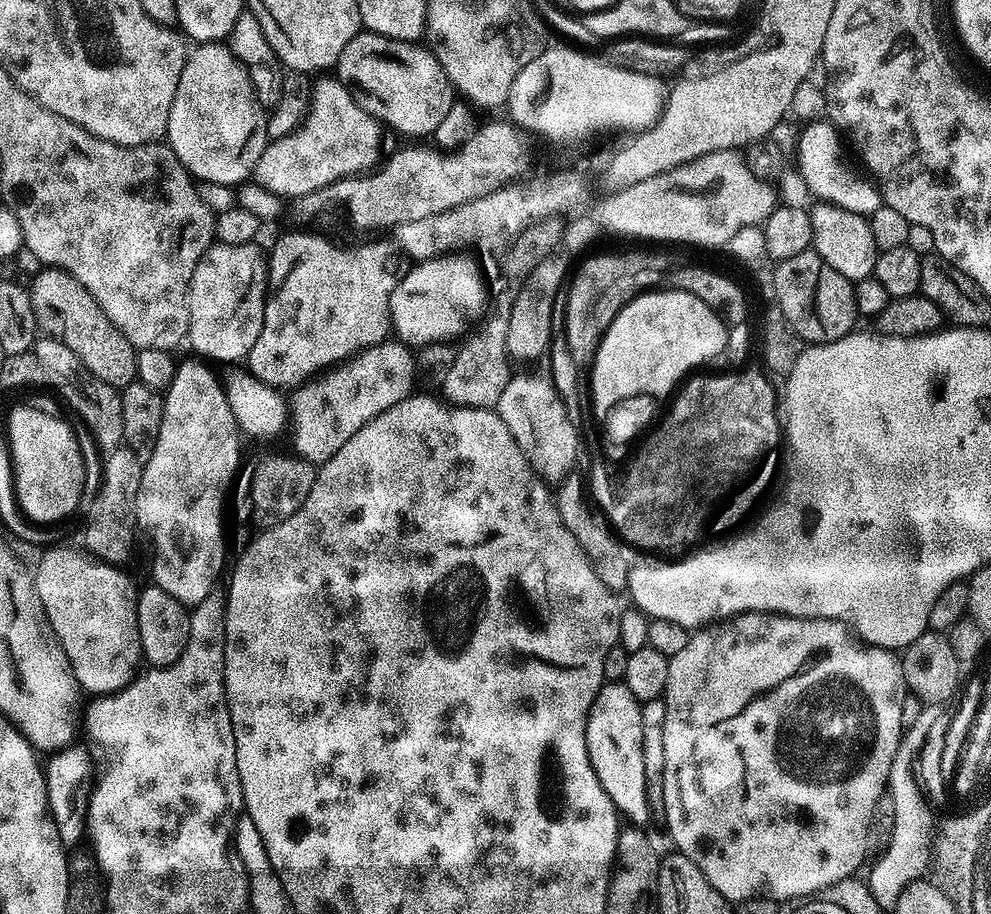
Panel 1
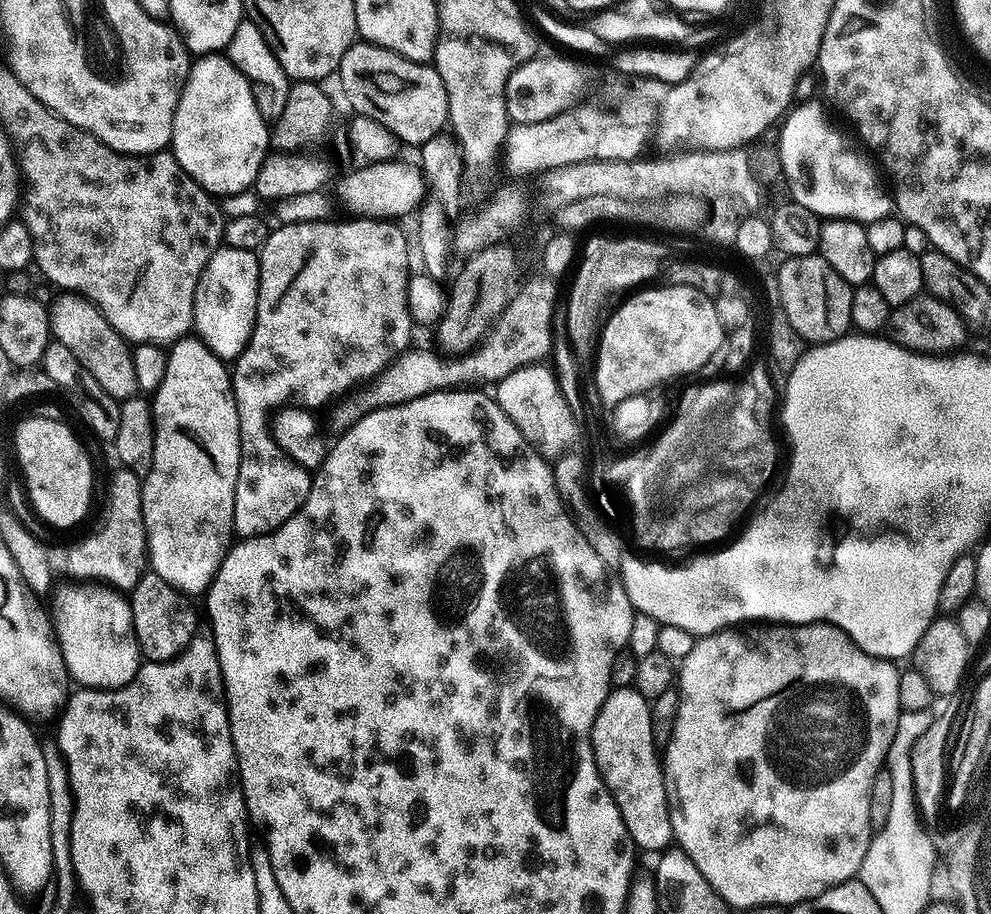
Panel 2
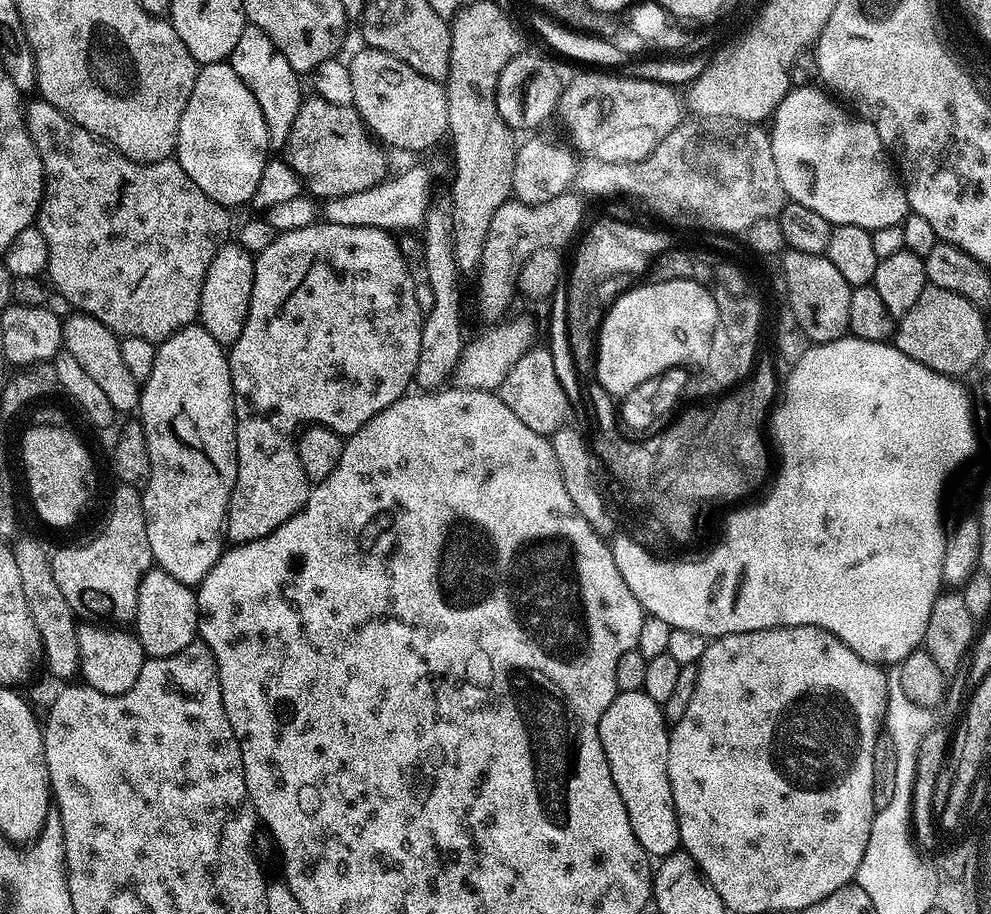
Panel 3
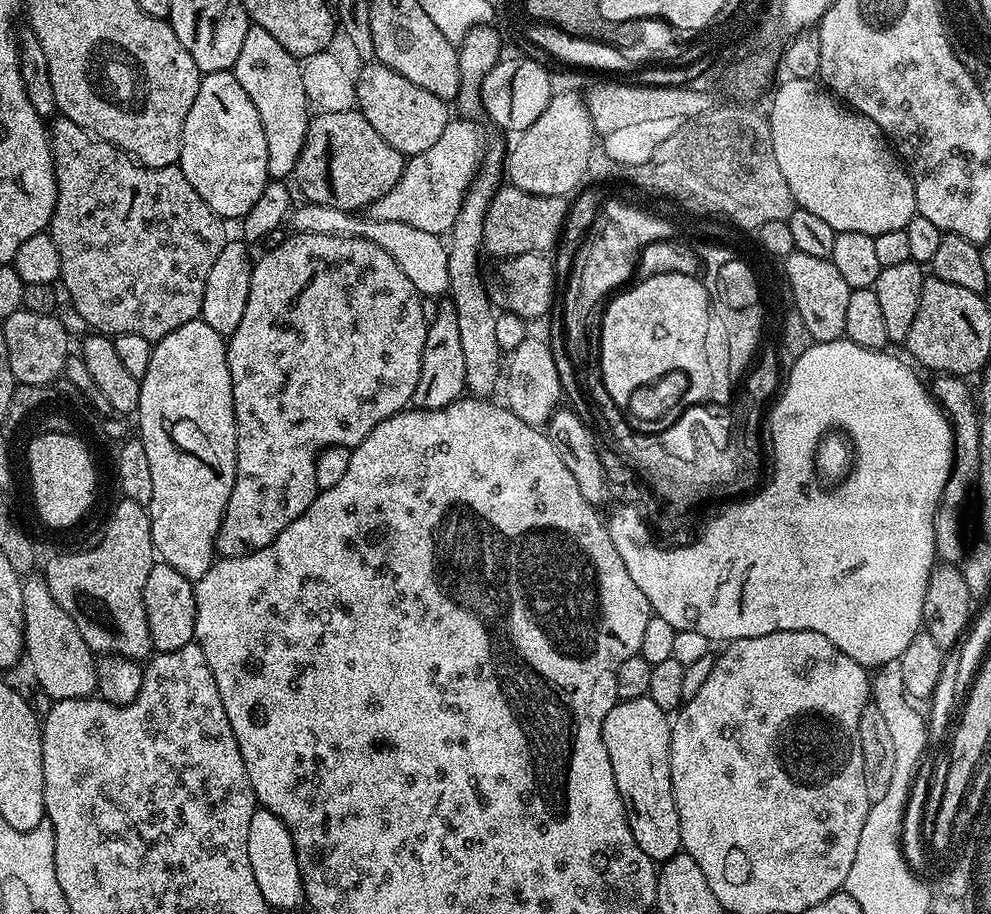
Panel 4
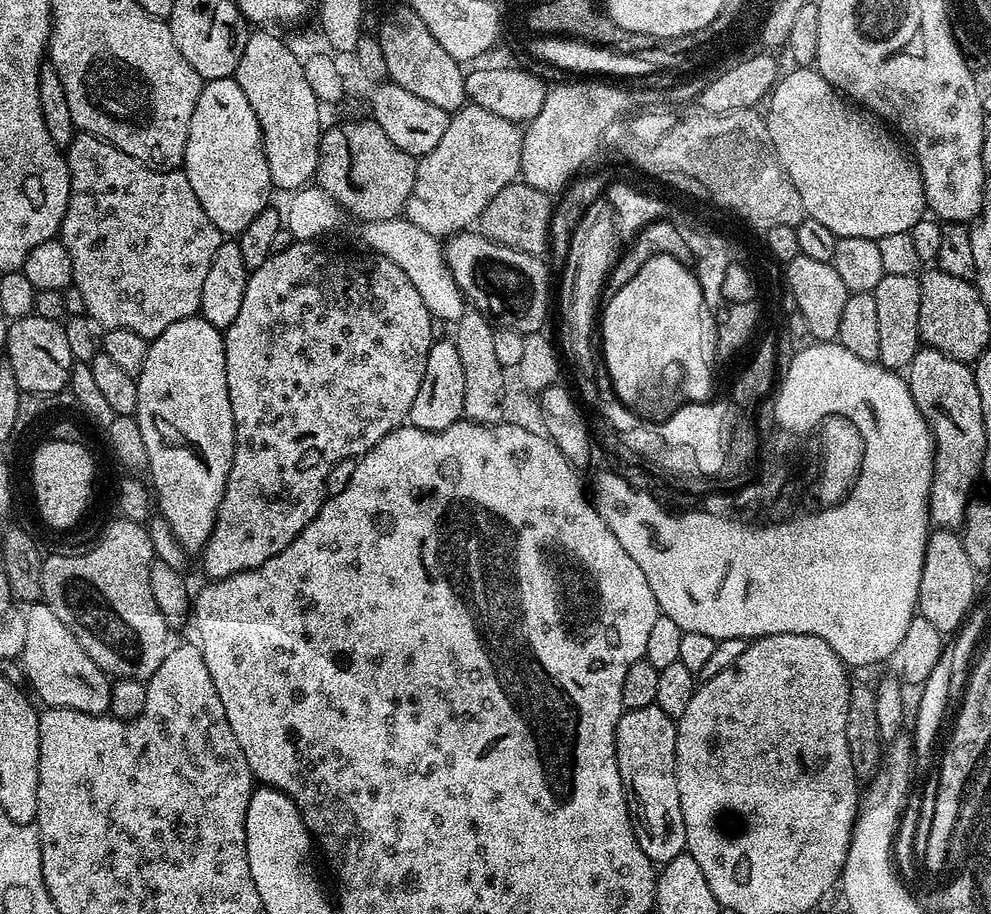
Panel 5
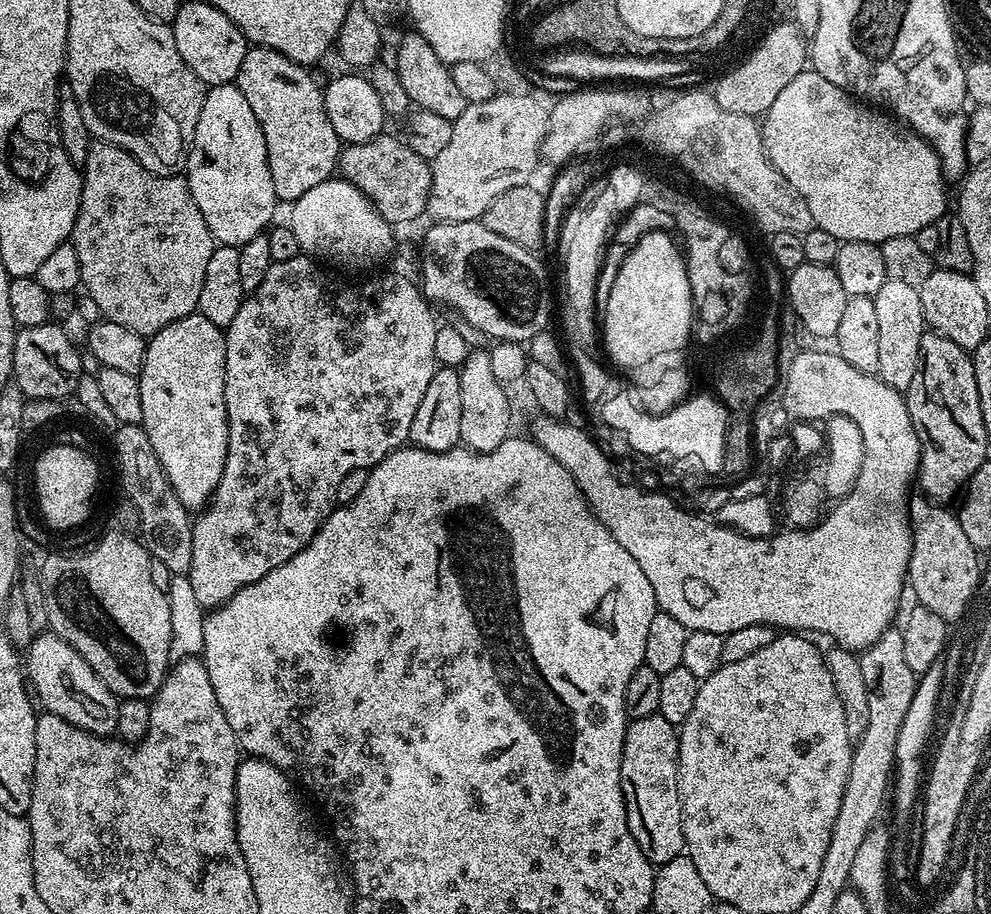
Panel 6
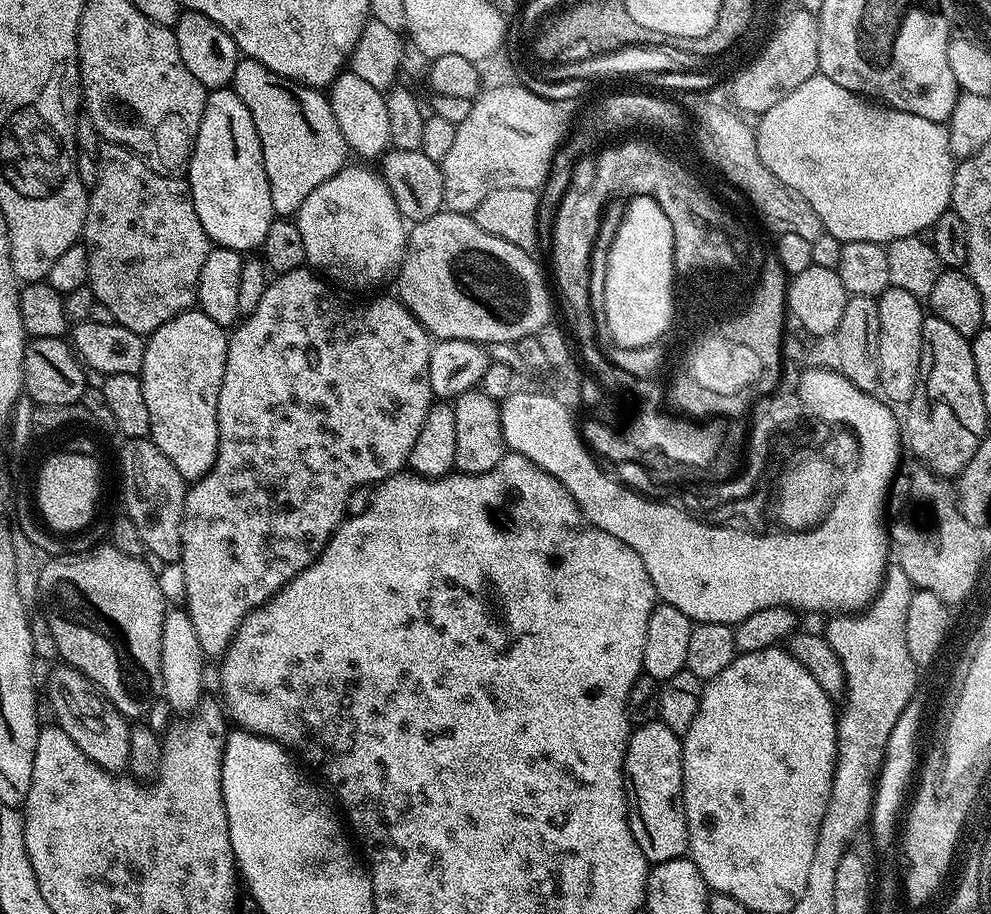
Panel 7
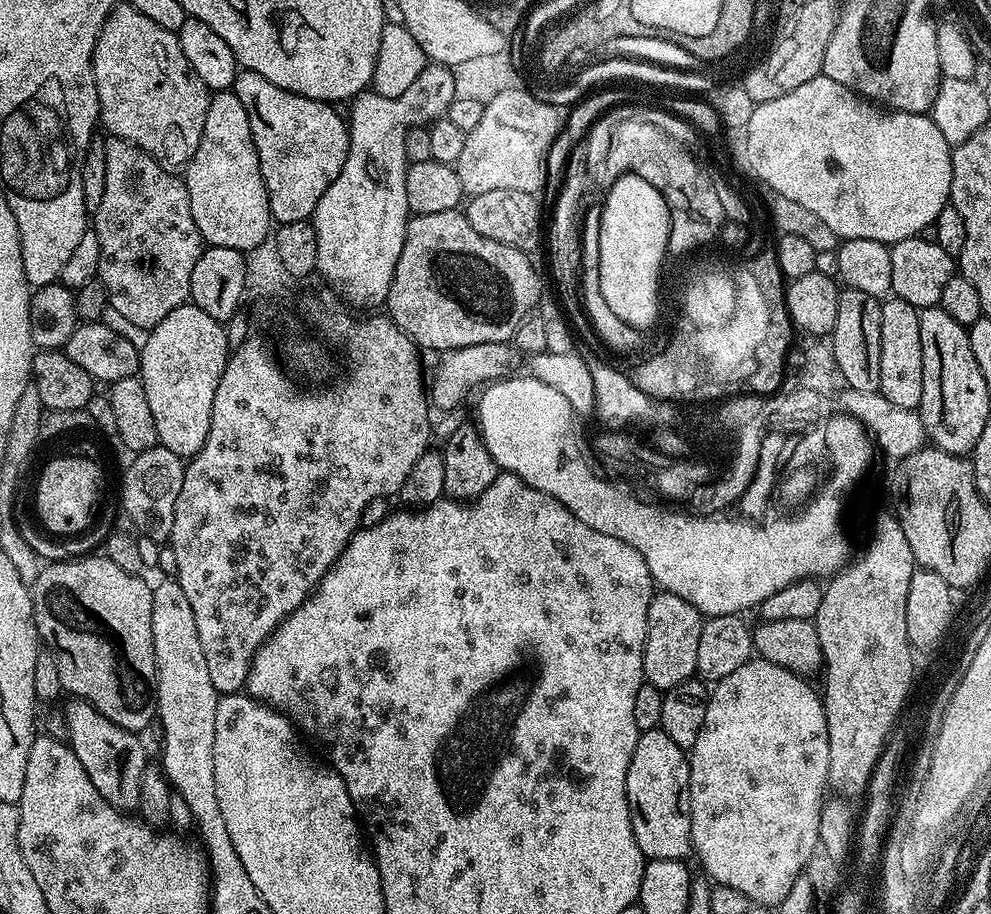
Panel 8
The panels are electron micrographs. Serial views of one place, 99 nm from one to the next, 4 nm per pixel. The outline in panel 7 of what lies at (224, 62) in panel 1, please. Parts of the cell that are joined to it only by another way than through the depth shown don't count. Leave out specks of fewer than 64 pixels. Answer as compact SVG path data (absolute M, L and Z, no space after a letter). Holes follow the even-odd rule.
M231 87L209 91L208 101L204 103L198 138L194 142L192 156L188 159L186 179L190 194L194 198L194 210L198 210L198 222L202 222L202 230L206 230L213 245L241 254L251 253L248 252L251 248L259 249L263 245L266 230L270 230L274 219L270 182L266 178L266 166L254 118L250 118L246 102L242 102L242 98L238 98L238 94L232 91Z

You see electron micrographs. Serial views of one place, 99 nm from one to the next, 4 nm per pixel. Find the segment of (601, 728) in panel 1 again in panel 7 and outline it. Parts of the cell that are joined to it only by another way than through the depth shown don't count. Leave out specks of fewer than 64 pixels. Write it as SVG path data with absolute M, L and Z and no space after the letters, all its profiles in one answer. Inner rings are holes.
M658 718L631 729L624 755L628 793L628 825L638 850L649 865L679 860L688 850L688 823L684 813L681 733L670 730Z

